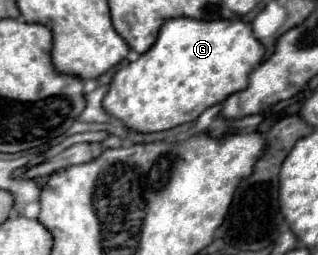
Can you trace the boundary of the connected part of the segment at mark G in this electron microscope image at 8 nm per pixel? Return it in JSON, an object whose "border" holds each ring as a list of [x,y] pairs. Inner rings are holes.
{"border":[[[170,18],[162,24],[156,42],[136,62],[122,66],[104,96],[104,108],[108,114],[120,118],[128,128],[138,132],[170,130],[178,124],[194,122],[206,108],[224,102],[230,94],[248,86],[248,76],[264,56],[262,42],[254,36],[252,26],[240,18],[228,20],[194,20],[194,18]]]}

